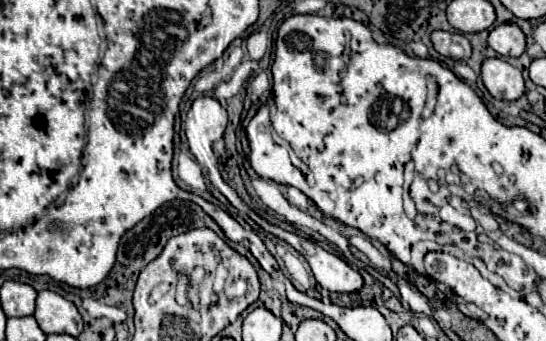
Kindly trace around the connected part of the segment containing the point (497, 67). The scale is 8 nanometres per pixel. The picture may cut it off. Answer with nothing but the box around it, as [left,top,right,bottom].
[482,59,526,101]

